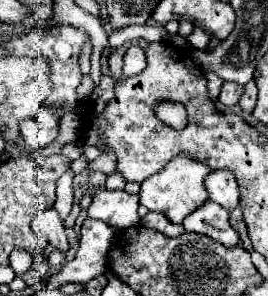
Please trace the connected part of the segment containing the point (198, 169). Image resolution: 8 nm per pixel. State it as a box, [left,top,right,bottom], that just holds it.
[139,154,211,224]

